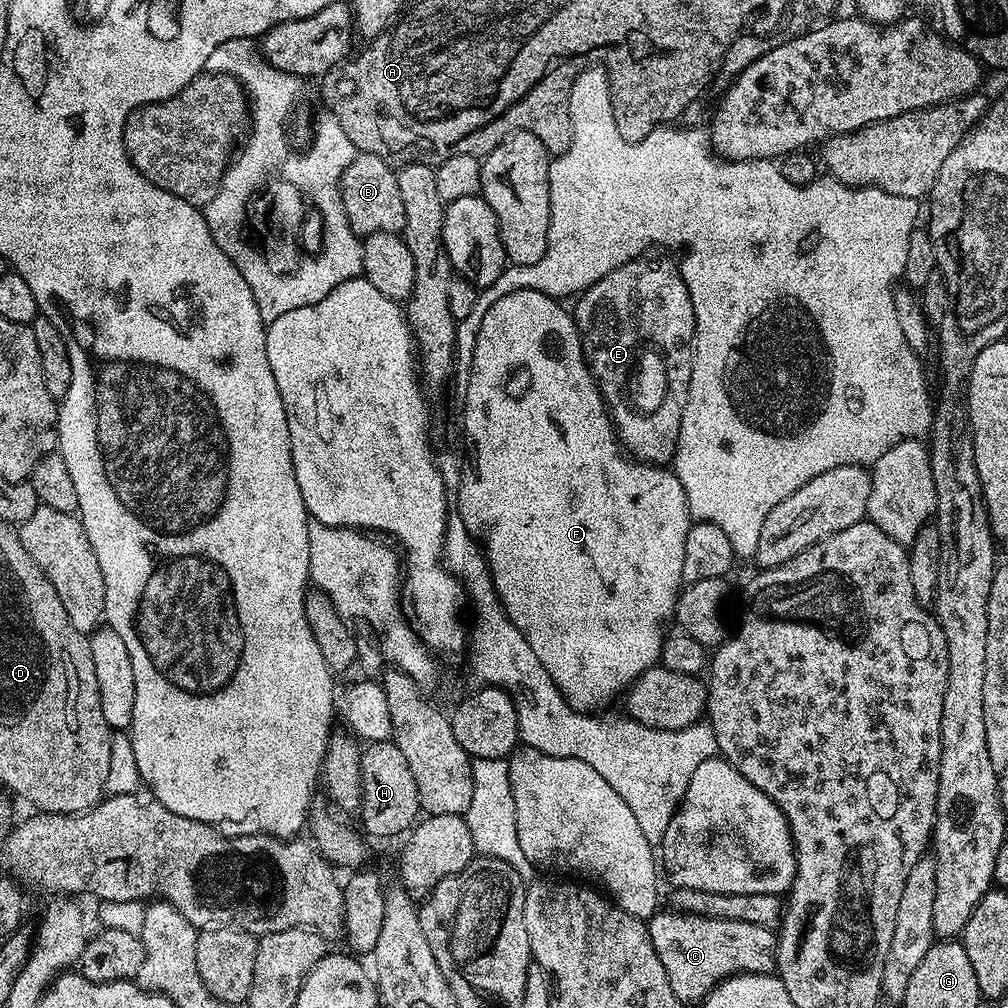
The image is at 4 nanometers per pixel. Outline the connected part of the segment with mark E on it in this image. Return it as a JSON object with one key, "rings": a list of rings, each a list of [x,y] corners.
{"rings":[[[660,254],[657,260],[637,258],[618,266],[606,278],[594,282],[575,301],[574,319],[580,332],[584,359],[600,385],[612,426],[629,457],[645,464],[664,466],[675,457],[682,410],[692,373],[692,340],[696,336],[694,308],[677,261]]]}

